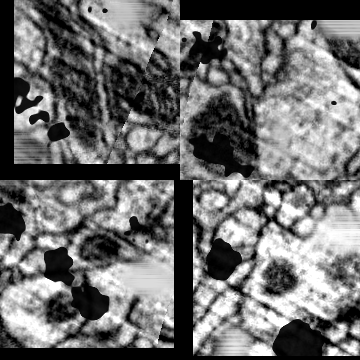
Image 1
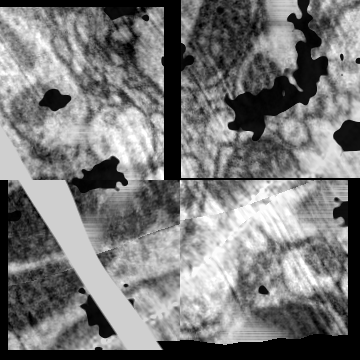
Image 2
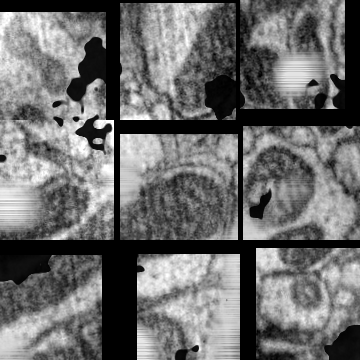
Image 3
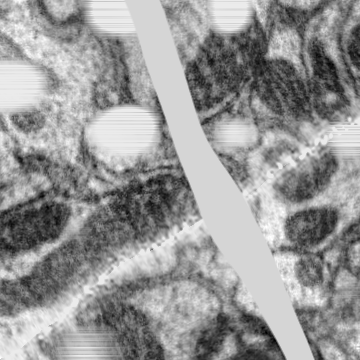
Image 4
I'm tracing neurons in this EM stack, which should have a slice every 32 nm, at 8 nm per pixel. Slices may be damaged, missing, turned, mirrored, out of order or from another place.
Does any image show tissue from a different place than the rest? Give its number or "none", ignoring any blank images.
1

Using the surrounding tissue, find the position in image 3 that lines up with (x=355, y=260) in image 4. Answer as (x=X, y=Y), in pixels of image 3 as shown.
(x=352, y=279)

